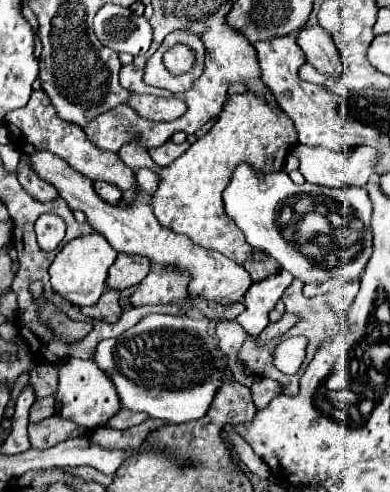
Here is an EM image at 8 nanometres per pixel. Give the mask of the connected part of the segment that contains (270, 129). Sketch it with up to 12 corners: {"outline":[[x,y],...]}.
{"outline":[[246,91],[170,167],[134,143],[118,155],[150,167],[164,227],[242,265],[262,257],[224,211],[238,163],[280,171],[298,133]]}

